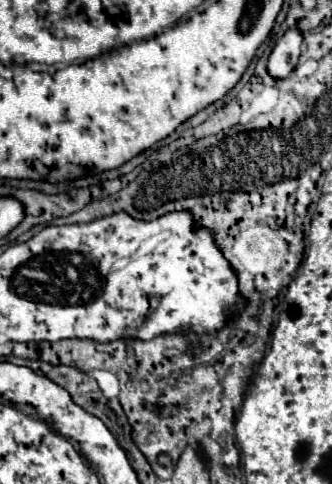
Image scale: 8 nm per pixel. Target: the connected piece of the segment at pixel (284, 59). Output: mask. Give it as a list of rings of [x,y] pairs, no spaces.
[[[297,28],[287,30],[279,38],[277,46],[269,56],[269,66],[267,66],[273,78],[287,78],[293,72],[301,56],[301,44],[303,44],[303,34]]]

